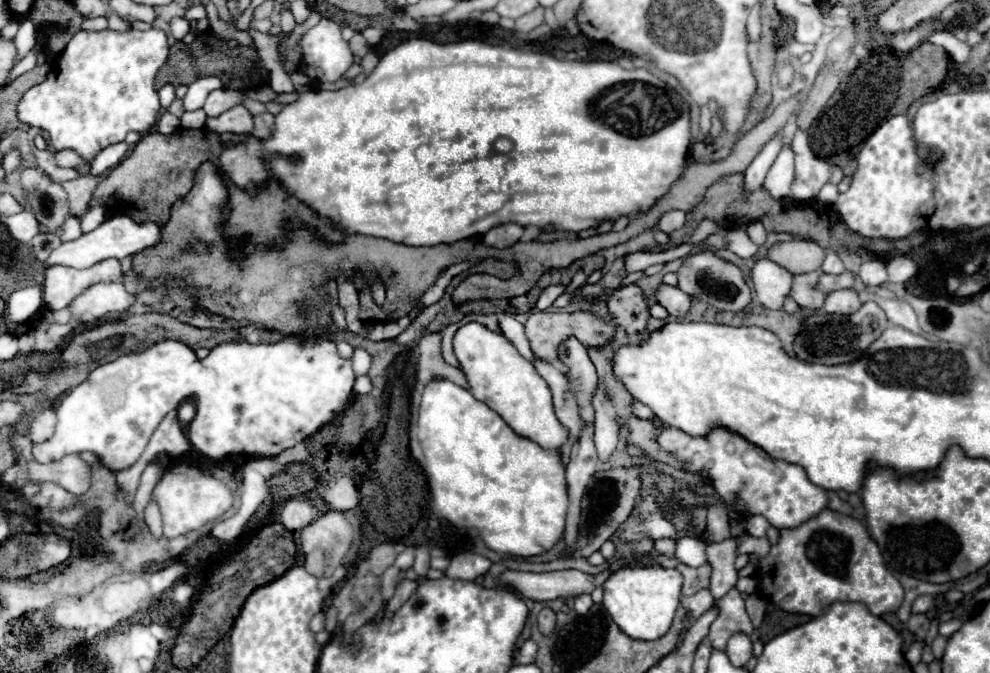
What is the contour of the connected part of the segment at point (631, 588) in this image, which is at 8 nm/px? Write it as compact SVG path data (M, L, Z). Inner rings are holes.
M624 567L604 583L604 607L622 633L638 641L656 641L672 627L680 603L682 575L662 567Z

